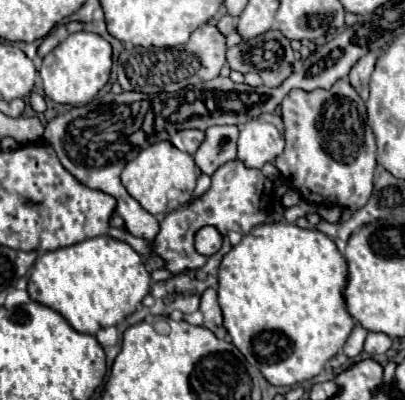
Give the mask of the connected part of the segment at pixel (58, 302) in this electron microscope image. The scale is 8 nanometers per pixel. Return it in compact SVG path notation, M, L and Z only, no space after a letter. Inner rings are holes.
M102 235L40 253L28 277L28 293L34 301L58 311L76 331L94 335L98 329L116 325L134 313L150 291L150 283L144 259L128 243Z

